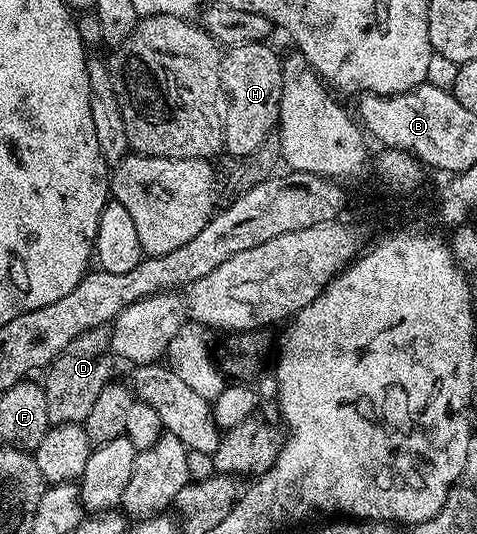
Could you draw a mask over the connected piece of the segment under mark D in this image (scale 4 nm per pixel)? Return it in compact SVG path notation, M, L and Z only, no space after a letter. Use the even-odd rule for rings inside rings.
M104 325L83 331L48 366L43 388L47 395L47 415L53 423L83 423L91 415L91 407L99 391L108 385L113 373L113 334Z

